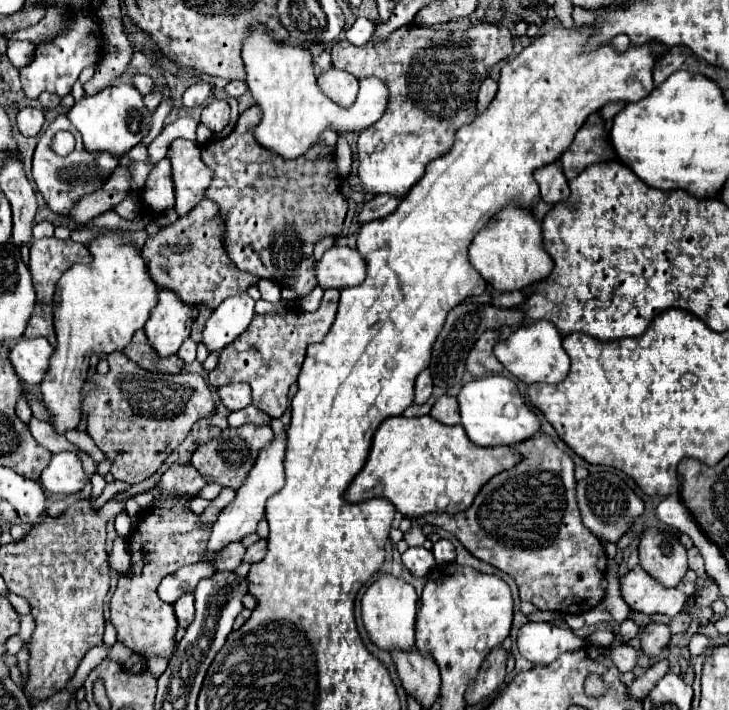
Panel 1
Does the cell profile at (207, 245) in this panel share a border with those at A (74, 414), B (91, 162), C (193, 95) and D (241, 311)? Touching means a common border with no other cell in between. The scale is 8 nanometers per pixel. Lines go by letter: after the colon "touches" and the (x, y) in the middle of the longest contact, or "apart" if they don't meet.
A: touches (148, 270)
B: apart
C: apart
D: touches (230, 296)

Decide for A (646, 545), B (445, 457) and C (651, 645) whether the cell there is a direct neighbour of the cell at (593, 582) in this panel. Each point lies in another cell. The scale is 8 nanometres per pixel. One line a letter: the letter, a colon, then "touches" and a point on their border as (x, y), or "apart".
A: apart
B: touches (477, 492)
C: apart

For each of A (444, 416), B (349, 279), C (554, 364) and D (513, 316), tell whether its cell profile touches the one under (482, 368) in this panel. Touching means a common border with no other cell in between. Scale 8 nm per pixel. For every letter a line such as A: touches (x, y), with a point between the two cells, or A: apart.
A: apart
B: apart
C: touches (496, 357)
D: touches (472, 347)

